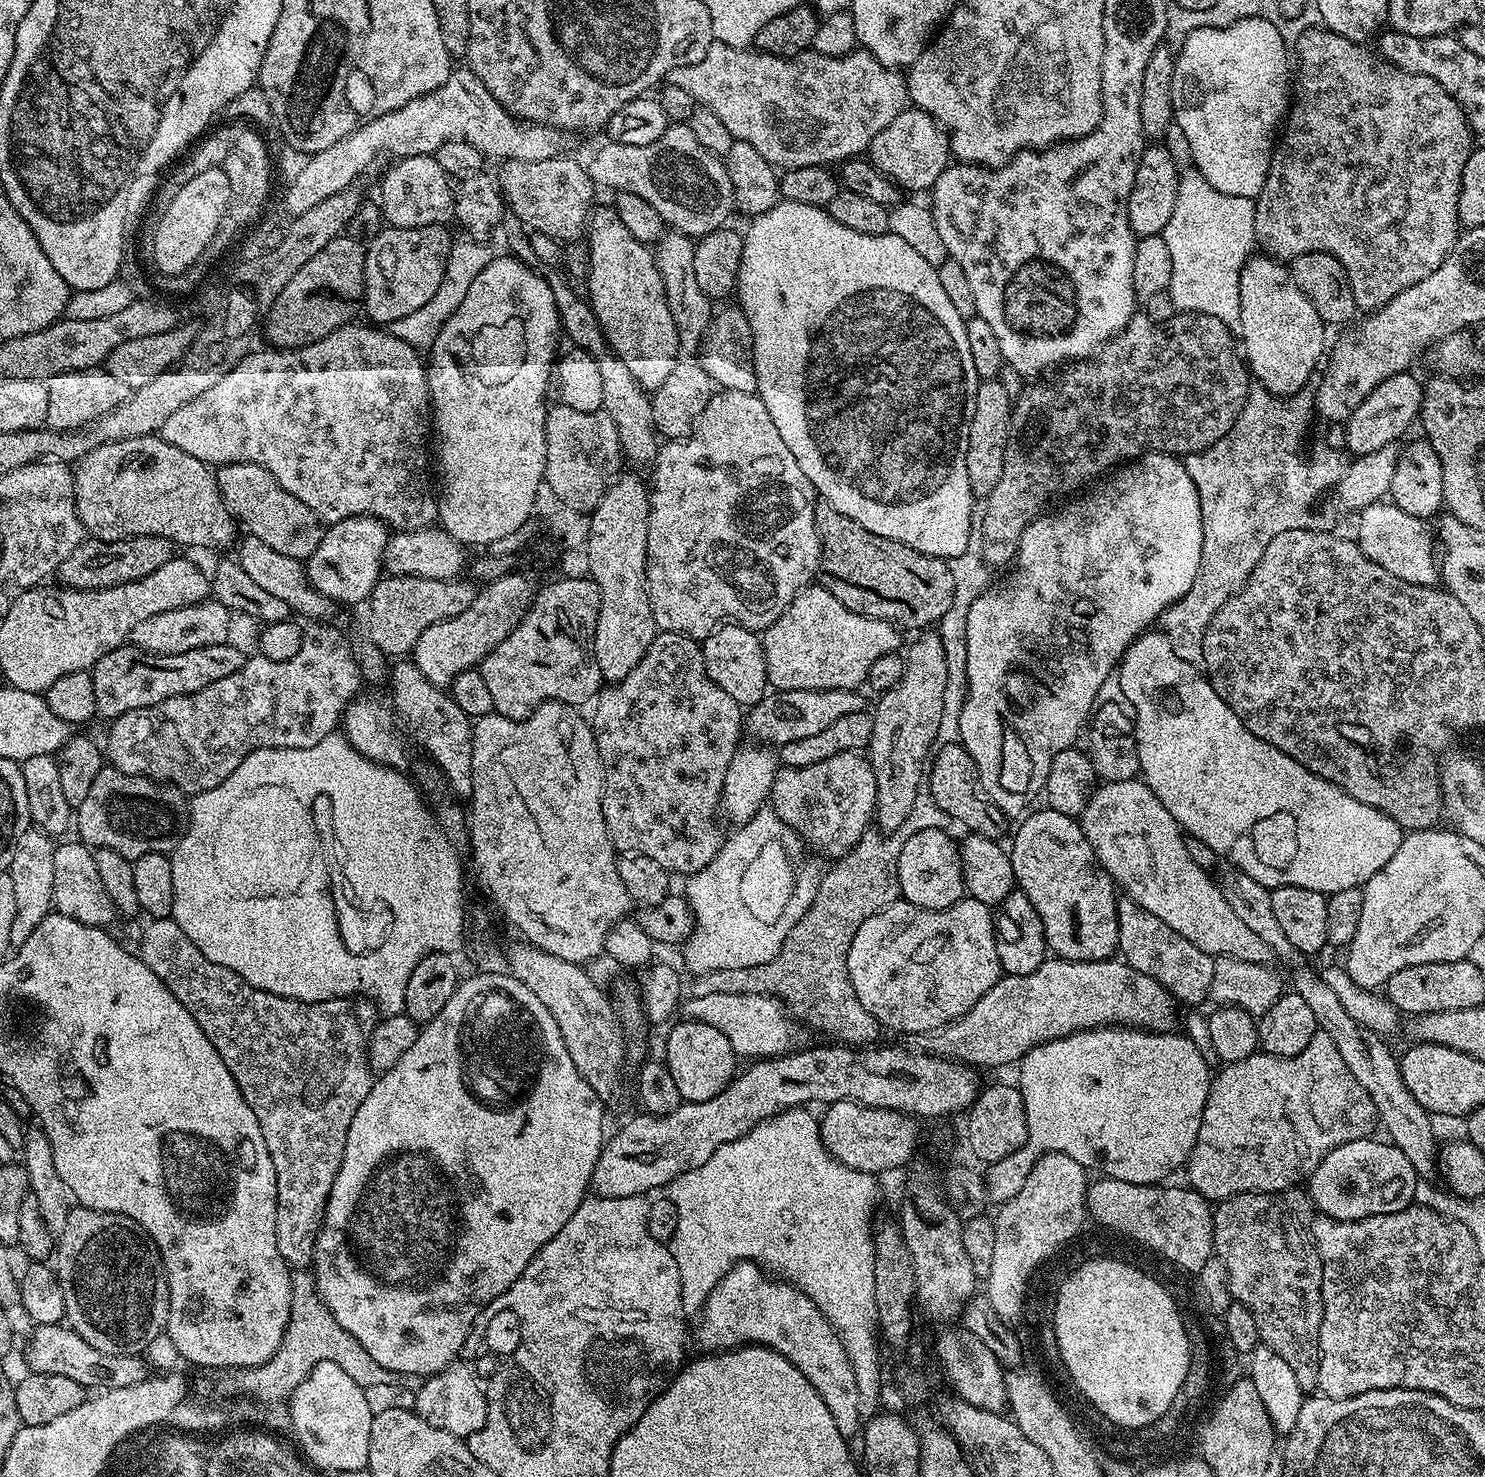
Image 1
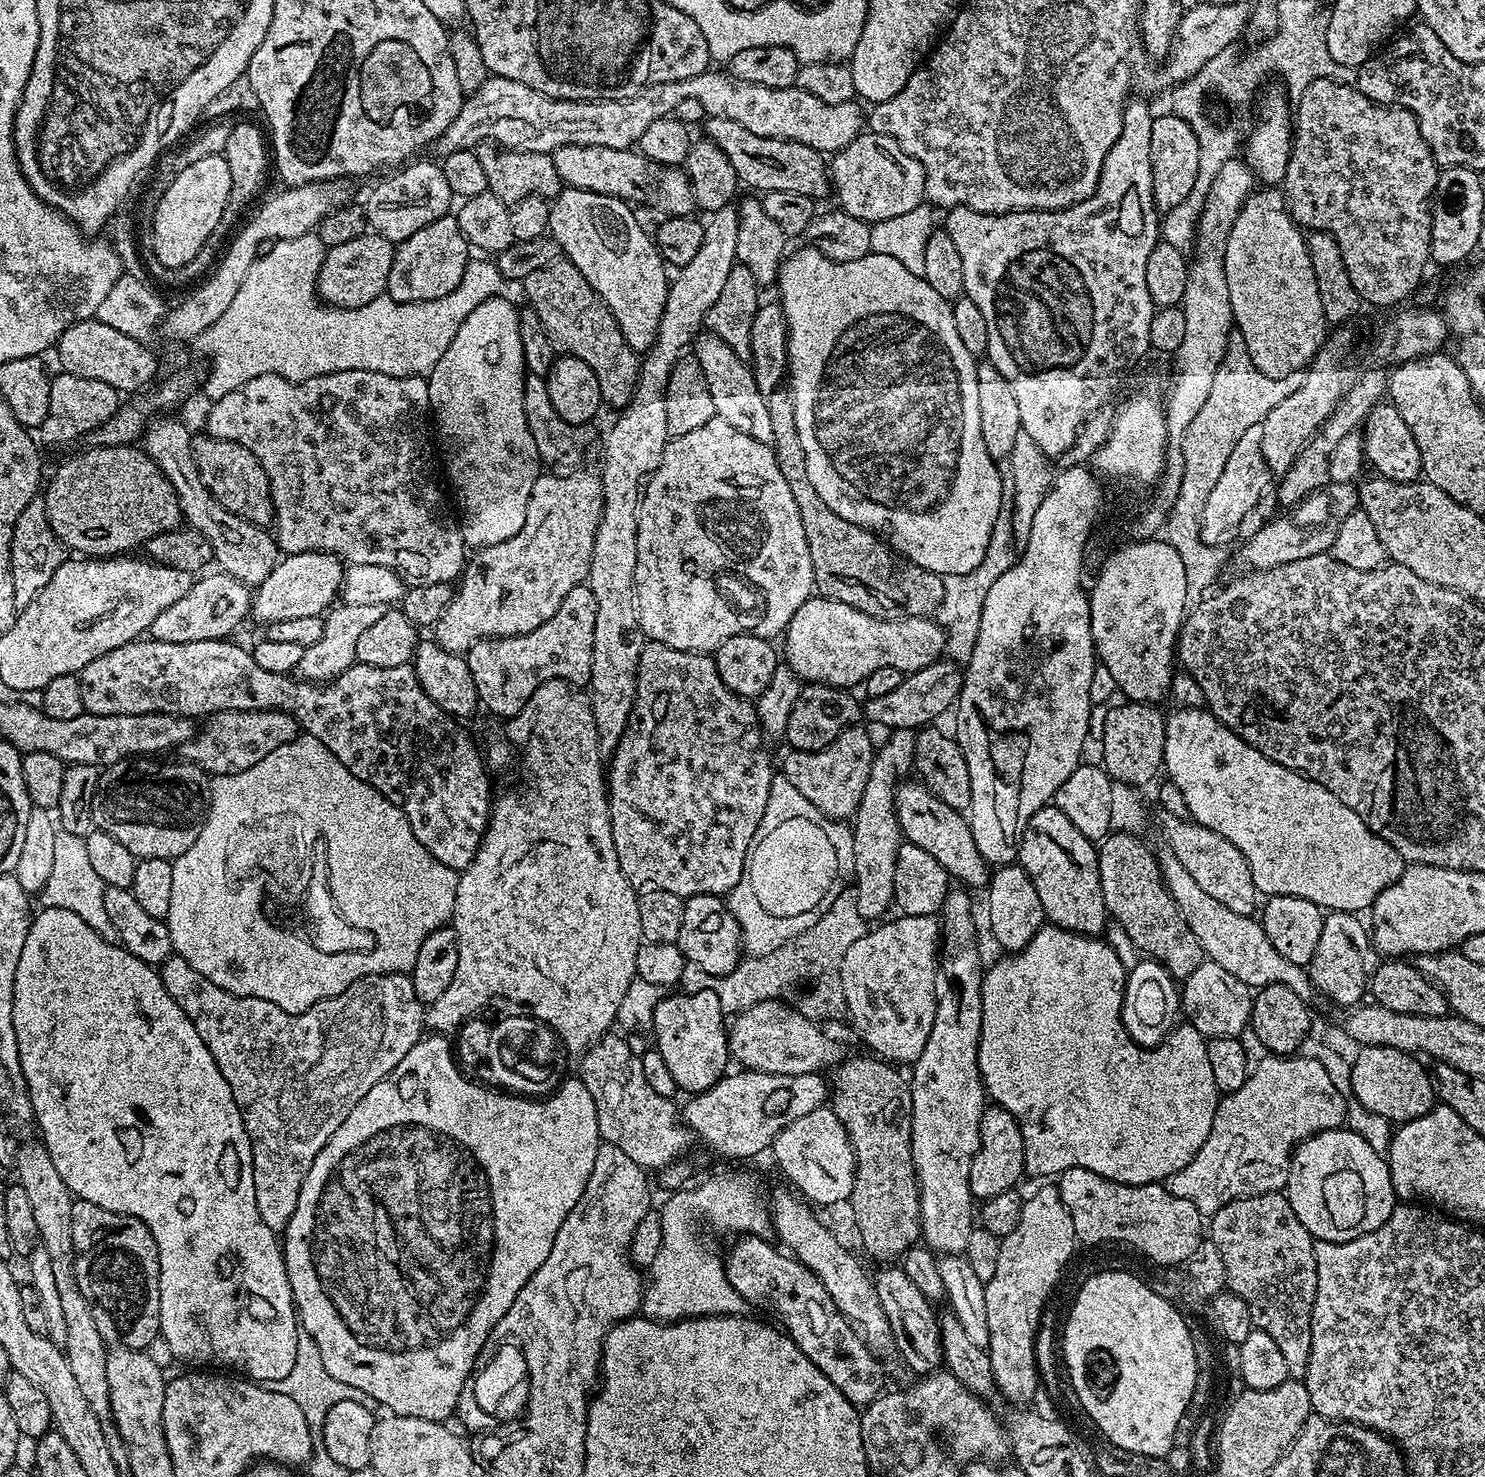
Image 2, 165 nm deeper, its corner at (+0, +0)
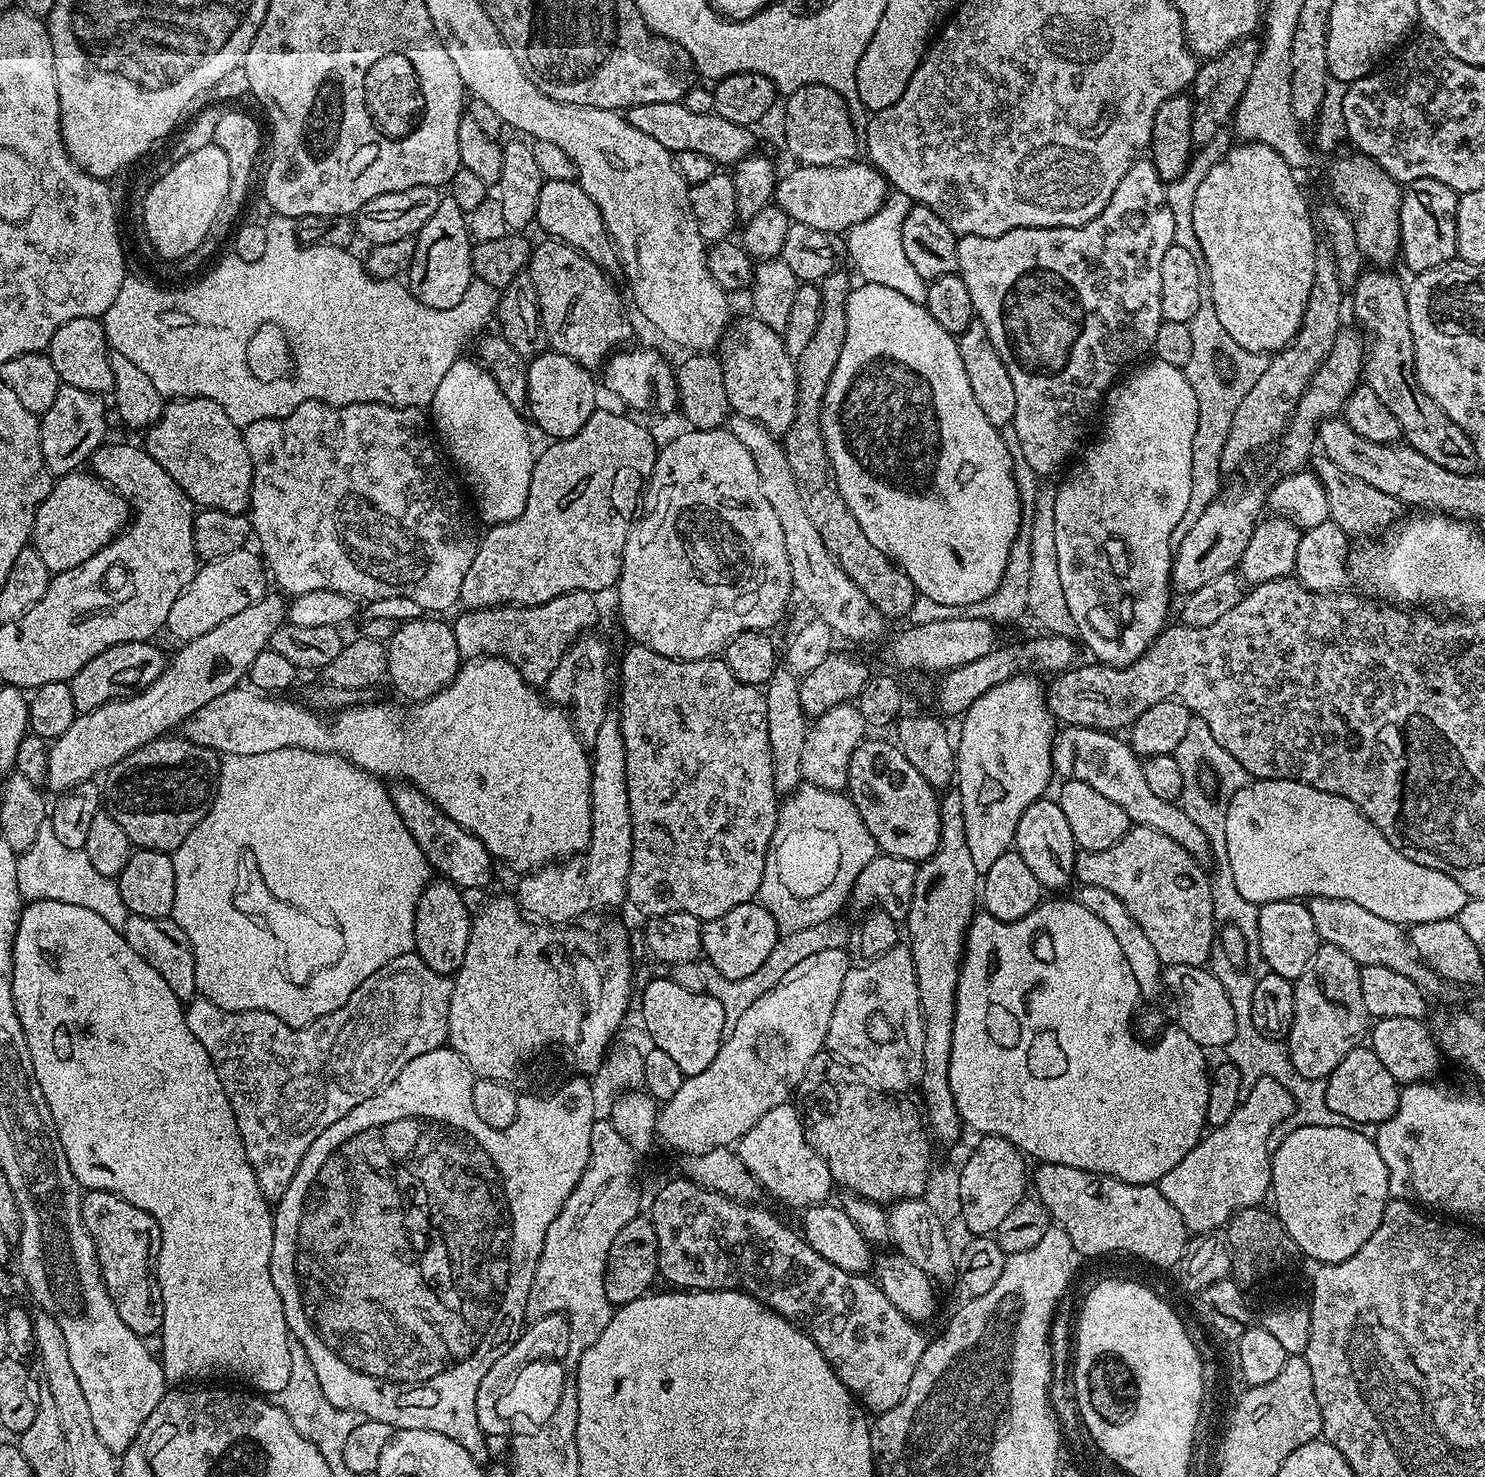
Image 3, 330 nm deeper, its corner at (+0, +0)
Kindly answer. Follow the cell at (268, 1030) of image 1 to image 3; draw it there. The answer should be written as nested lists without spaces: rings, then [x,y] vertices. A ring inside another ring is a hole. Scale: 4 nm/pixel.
[[[415,951],[407,952],[386,962],[386,966],[382,966],[374,974],[370,974],[370,978],[362,981],[356,987],[354,994],[350,994],[350,998],[341,1008],[310,1022],[305,1028],[286,1026],[286,1022],[282,1022],[282,1018],[278,1018],[266,1010],[246,1010],[245,1012],[222,1010],[218,1006],[214,1006],[214,1002],[210,1002],[201,995],[187,1001],[184,1009],[186,1026],[190,1026],[190,1034],[194,1034],[194,1038],[198,1038],[198,1042],[202,1042],[202,1046],[206,1046],[206,1054],[210,1054],[210,1058],[218,1070],[218,1078],[226,1090],[226,1098],[230,1098],[230,1106],[234,1110],[234,1118],[238,1122],[238,1130],[242,1134],[242,1146],[246,1146],[246,1158],[250,1162],[250,1166],[254,1170],[254,1178],[258,1178],[258,1186],[267,1200],[279,1202],[282,1194],[286,1194],[286,1186],[290,1186],[290,1178],[294,1178],[302,1158],[306,1158],[306,1150],[310,1150],[310,1146],[314,1146],[314,1138],[318,1138],[318,1134],[322,1134],[322,1130],[326,1130],[326,1126],[334,1126],[334,1122],[338,1122],[338,1118],[350,1114],[350,1110],[354,1110],[354,1106],[366,1102],[366,1098],[374,1098],[374,1094],[381,1092],[414,1058],[418,1058],[430,1050],[445,1047],[448,1038],[452,981],[453,977],[443,976],[430,970],[430,966],[426,966],[426,962],[422,962],[422,958],[416,955]]]

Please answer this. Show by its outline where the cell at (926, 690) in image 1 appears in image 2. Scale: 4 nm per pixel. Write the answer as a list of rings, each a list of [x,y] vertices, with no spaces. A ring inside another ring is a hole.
[[[897,728],[889,731],[884,745],[875,749],[870,766],[870,778],[866,782],[866,790],[862,794],[862,802],[858,802],[858,810],[851,821],[854,838],[854,870],[852,880],[856,884],[854,899],[858,906],[858,914],[869,922],[876,922],[889,907],[893,907],[894,866],[898,862],[898,850],[902,843],[900,823],[896,813],[896,789],[900,787],[907,772],[913,771],[916,755],[916,732],[910,728]]]

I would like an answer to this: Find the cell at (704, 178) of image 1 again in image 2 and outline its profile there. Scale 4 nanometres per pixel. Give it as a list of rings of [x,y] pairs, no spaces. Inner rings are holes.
[[[562,146],[555,148],[550,155],[554,168],[558,170],[561,181],[567,187],[590,190],[594,194],[606,194],[629,202],[645,200],[646,203],[661,208],[668,216],[690,216],[696,208],[696,199],[692,193],[692,184],[688,180],[687,171],[680,166],[665,168],[663,164],[655,164],[654,161],[647,160],[639,150],[611,148],[610,146]]]

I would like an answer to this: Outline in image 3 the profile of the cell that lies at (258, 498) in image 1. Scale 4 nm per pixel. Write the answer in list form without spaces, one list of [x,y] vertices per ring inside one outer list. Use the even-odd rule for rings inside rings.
[[[186,396],[183,398],[172,398],[164,405],[164,413],[153,422],[152,427],[143,433],[142,446],[150,454],[150,458],[154,458],[154,462],[158,462],[158,466],[162,466],[162,470],[166,470],[166,474],[170,474],[170,478],[174,478],[174,482],[178,482],[178,486],[182,486],[182,490],[192,499],[193,505],[200,508],[217,508],[218,510],[226,510],[227,512],[247,513],[252,503],[252,463],[250,462],[250,450],[246,450],[246,442],[244,441],[244,433],[242,429],[234,422],[230,422],[230,414],[226,414],[226,410],[222,406],[218,406],[218,402],[214,402],[210,398],[202,398],[201,396]]]

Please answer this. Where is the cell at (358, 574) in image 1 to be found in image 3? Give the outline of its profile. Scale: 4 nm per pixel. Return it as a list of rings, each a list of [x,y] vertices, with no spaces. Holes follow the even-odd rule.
[[[266,594],[254,606],[246,606],[246,610],[226,618],[226,622],[214,626],[210,634],[202,634],[202,638],[194,638],[183,645],[184,648],[176,657],[169,659],[164,666],[164,673],[149,687],[137,692],[135,696],[125,696],[123,700],[112,700],[108,704],[98,706],[89,712],[81,712],[77,715],[70,730],[62,734],[57,740],[51,741],[48,749],[48,779],[47,787],[53,788],[53,793],[67,792],[69,788],[78,786],[83,780],[91,780],[107,773],[122,758],[126,758],[131,752],[137,752],[142,746],[146,746],[152,740],[159,740],[171,728],[176,729],[183,725],[190,714],[202,710],[218,694],[226,694],[226,690],[237,687],[247,677],[250,670],[250,662],[258,658],[258,654],[268,647],[268,639],[286,622],[286,600],[283,595]]]

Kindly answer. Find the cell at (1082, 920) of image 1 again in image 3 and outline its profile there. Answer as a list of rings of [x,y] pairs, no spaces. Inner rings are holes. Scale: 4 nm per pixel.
[[[1041,798],[1026,806],[1022,818],[1018,818],[1018,830],[1014,841],[1014,850],[1034,870],[1034,878],[1038,878],[1041,889],[1064,888],[1073,883],[1076,875],[1076,839],[1070,834],[1070,822],[1066,822],[1066,814],[1062,814],[1059,803],[1055,799]]]

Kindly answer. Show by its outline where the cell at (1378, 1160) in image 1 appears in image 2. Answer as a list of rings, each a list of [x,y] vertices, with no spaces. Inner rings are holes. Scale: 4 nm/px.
[[[1347,1127],[1331,1128],[1329,1132],[1320,1132],[1311,1136],[1303,1144],[1296,1147],[1292,1154],[1292,1165],[1288,1168],[1286,1195],[1294,1214],[1298,1214],[1298,1222],[1306,1226],[1313,1241],[1350,1242],[1362,1234],[1370,1234],[1370,1230],[1378,1230],[1382,1222],[1390,1218],[1395,1210],[1398,1197],[1388,1169],[1388,1161],[1364,1136],[1356,1132],[1347,1132]]]

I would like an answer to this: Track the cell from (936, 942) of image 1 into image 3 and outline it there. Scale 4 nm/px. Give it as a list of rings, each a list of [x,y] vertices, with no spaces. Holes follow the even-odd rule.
[[[897,946],[878,958],[860,962],[857,968],[856,965],[849,967],[846,978],[842,981],[842,994],[838,994],[838,1002],[830,1018],[830,1030],[826,1030],[824,1039],[825,1049],[831,1055],[849,1068],[859,1070],[865,1077],[872,1076],[868,1078],[879,1091],[904,1094],[907,1093],[907,1088],[915,1089],[922,1078],[923,1037],[924,1023],[920,1017],[918,982],[914,974],[911,948]]]

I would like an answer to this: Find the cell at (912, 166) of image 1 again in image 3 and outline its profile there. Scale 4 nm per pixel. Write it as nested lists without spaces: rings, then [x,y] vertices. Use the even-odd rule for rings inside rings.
[[[849,162],[834,166],[796,166],[793,172],[779,177],[774,203],[787,214],[789,221],[814,226],[823,232],[847,233],[848,229],[866,222],[884,204],[890,185],[871,163]]]

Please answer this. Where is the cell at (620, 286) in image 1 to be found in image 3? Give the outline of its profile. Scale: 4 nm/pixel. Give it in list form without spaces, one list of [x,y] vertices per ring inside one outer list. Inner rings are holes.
[[[545,180],[542,194],[538,194],[535,223],[538,228],[540,224],[545,237],[562,240],[570,247],[585,252],[598,267],[605,270],[617,267],[616,246],[612,243],[611,236],[608,235],[602,214],[598,206],[594,206],[590,194],[586,194],[586,190],[582,190],[582,186],[576,180],[566,182]]]

